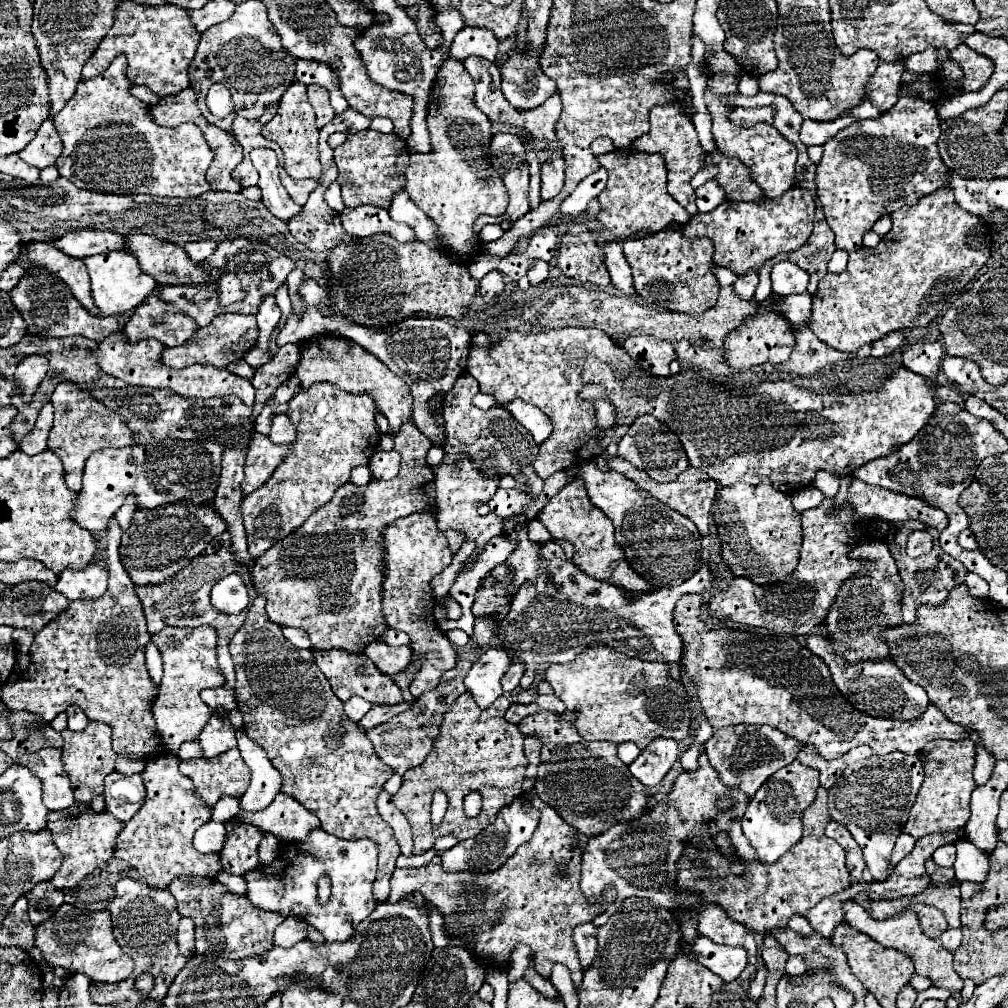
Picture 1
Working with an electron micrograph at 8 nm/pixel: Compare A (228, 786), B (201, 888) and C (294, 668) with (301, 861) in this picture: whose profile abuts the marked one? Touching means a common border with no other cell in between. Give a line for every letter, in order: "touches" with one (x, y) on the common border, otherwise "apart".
A: apart
B: touches (262, 908)
C: touches (357, 840)

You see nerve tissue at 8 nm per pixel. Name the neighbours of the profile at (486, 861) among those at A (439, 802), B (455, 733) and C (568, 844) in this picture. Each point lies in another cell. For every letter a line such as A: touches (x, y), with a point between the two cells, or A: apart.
A: apart
B: touches (493, 821)
C: touches (506, 860)

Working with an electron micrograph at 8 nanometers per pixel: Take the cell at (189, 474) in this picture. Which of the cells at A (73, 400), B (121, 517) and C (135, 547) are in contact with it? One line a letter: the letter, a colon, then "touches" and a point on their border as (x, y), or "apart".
A: touches (93, 453)
B: touches (124, 502)
C: touches (175, 503)

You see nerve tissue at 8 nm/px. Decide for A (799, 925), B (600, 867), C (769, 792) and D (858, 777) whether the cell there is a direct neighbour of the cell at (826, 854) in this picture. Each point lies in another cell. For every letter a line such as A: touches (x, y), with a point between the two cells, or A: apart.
A: touches (794, 915)
B: touches (700, 893)
C: touches (801, 835)
D: touches (828, 806)

